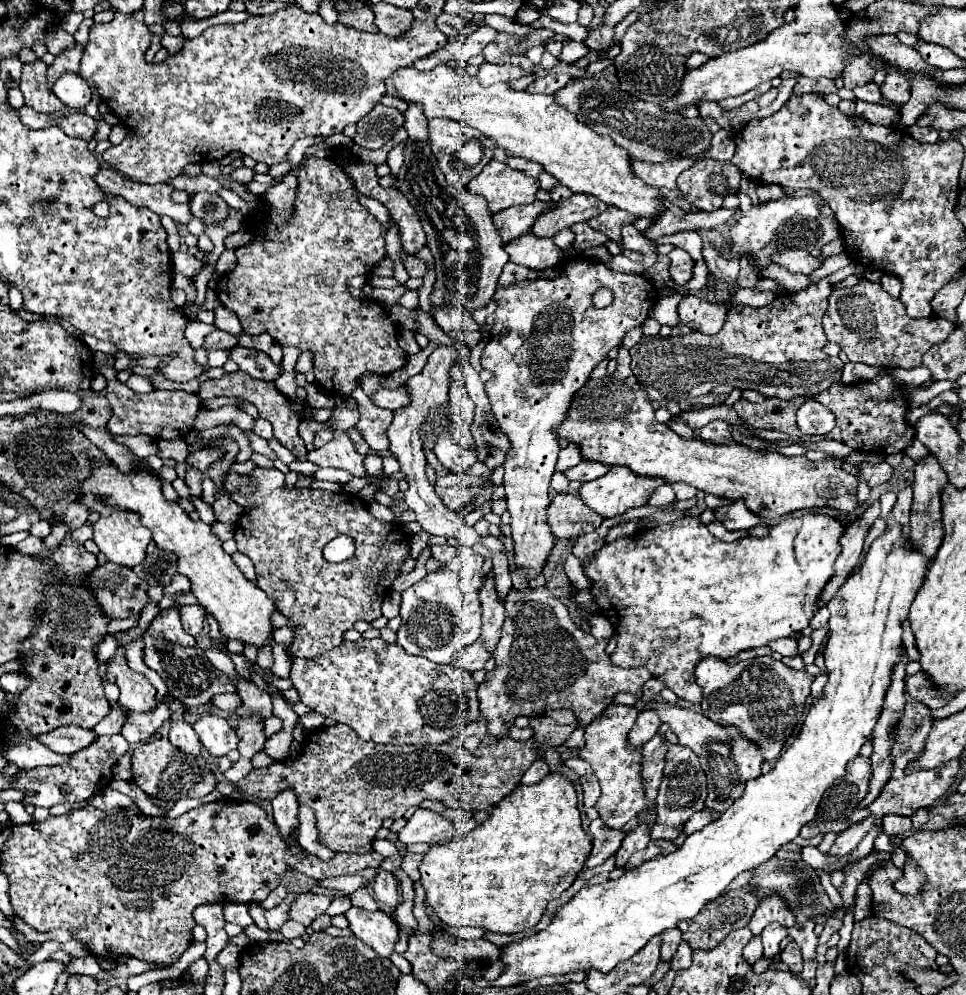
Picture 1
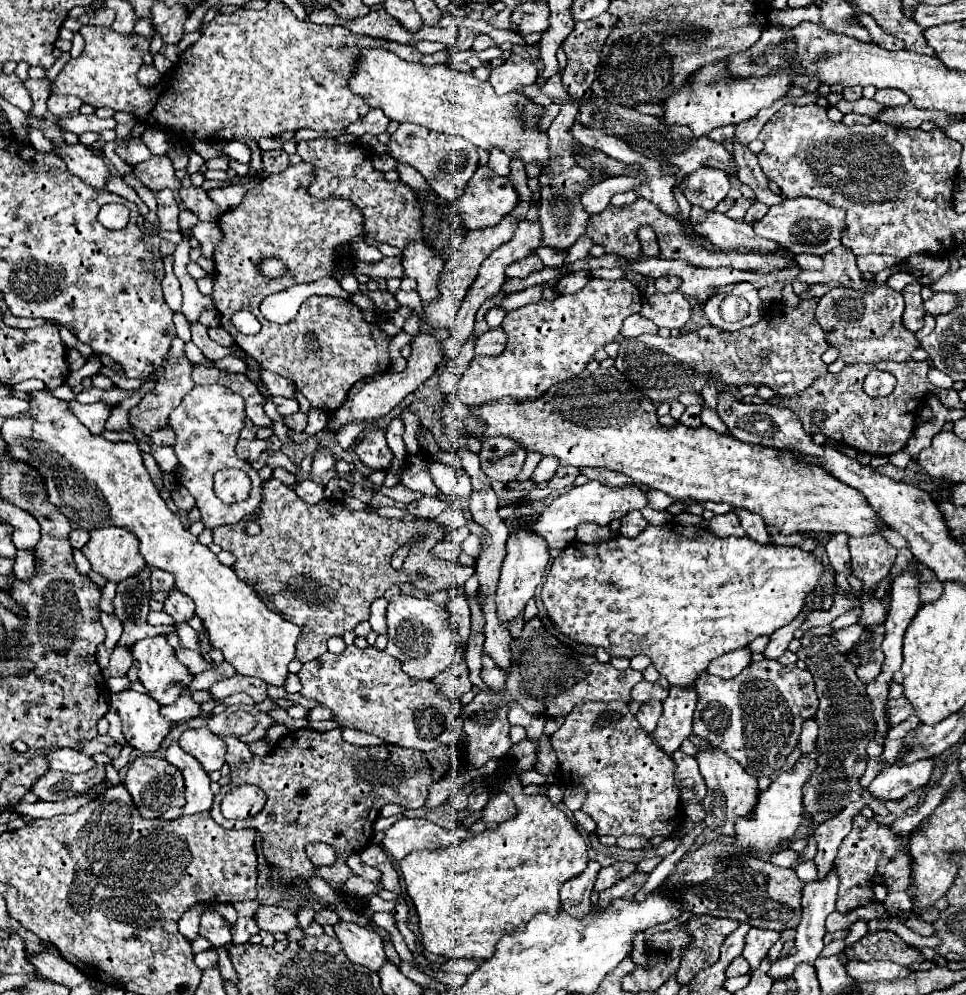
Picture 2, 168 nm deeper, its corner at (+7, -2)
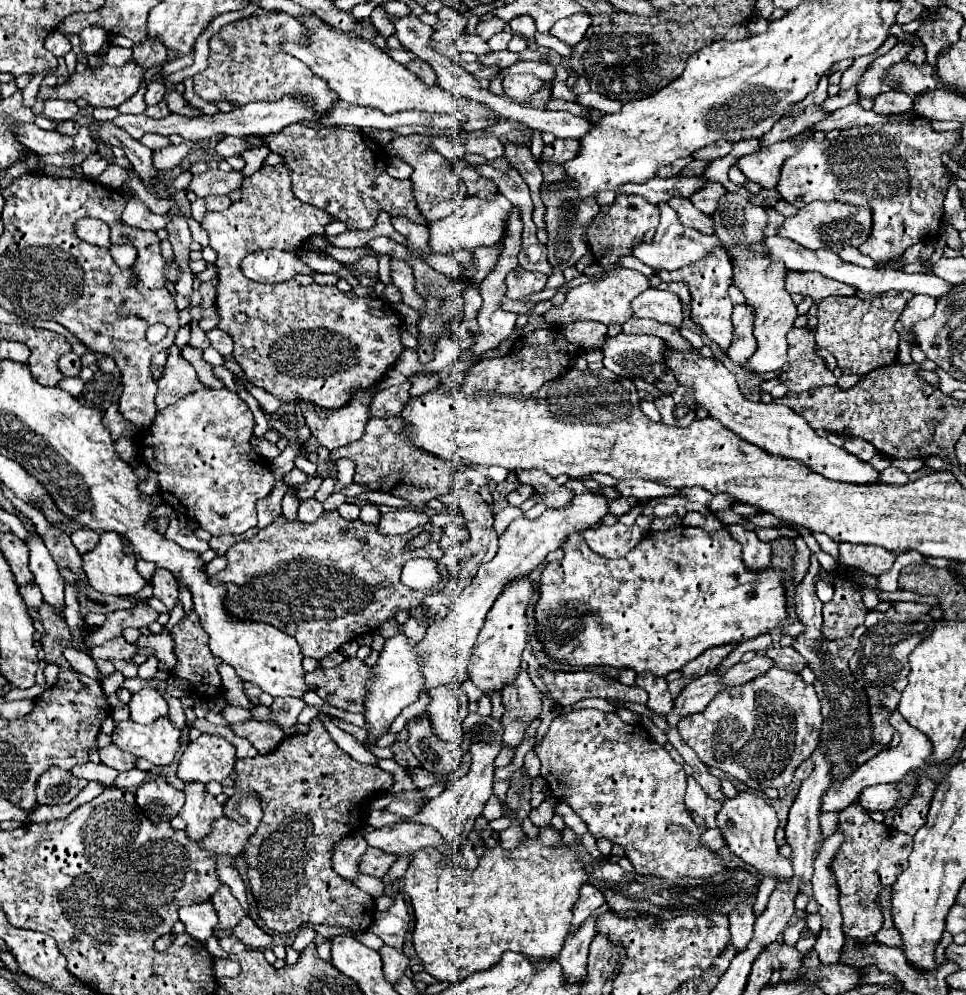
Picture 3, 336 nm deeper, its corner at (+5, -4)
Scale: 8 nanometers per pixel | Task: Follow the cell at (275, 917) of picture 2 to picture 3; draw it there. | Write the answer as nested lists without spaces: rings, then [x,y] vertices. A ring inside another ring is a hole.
[[[245,916],[239,922],[239,926],[233,930],[233,936],[239,942],[243,942],[247,948],[259,948],[259,950],[269,948],[271,946],[271,940],[273,940],[267,932],[263,932],[261,928],[257,928],[257,924],[249,916]]]

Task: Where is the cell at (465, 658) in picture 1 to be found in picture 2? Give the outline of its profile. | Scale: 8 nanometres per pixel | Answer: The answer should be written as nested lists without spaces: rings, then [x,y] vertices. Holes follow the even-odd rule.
[[[457,662],[449,666],[445,672],[441,672],[435,682],[441,686],[441,692],[449,698],[461,698],[465,692],[471,690],[471,680],[469,680],[469,668],[463,662]]]

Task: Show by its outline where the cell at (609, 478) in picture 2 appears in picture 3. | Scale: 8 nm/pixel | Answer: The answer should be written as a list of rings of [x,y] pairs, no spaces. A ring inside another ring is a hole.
[[[625,480],[625,482],[617,482],[615,490],[621,492],[621,496],[631,496],[637,500],[653,500],[653,498],[663,498],[663,496],[677,496],[681,492],[681,488],[669,488],[669,486],[661,486],[649,480]]]

